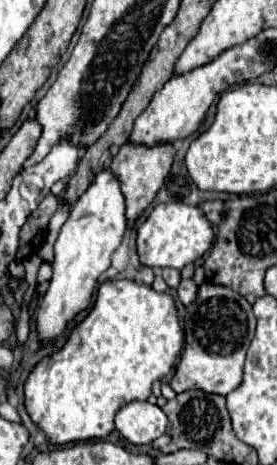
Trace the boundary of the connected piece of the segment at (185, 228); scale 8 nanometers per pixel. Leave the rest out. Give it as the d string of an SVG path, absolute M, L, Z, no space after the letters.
M182 201L158 203L150 217L138 229L138 257L148 267L174 267L182 269L188 263L198 261L214 241L210 221L200 207L186 205Z

